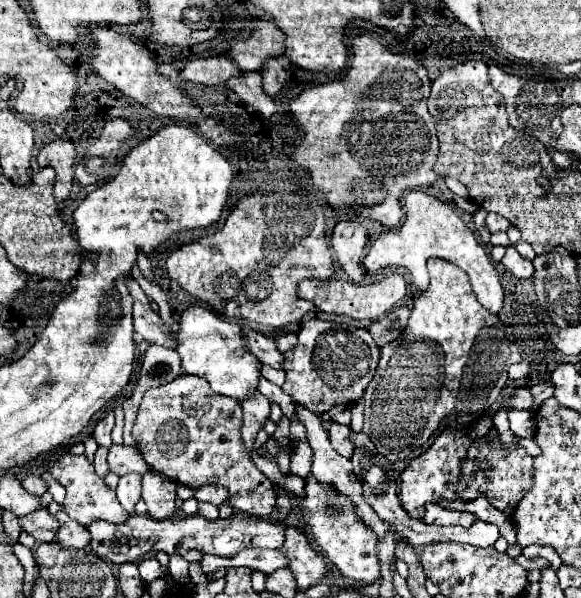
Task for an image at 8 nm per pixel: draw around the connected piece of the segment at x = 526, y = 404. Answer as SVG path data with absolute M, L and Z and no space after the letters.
M518 388L516 396L512 398L512 408L520 408L520 410L532 410L534 404L534 396L530 394L528 388Z

